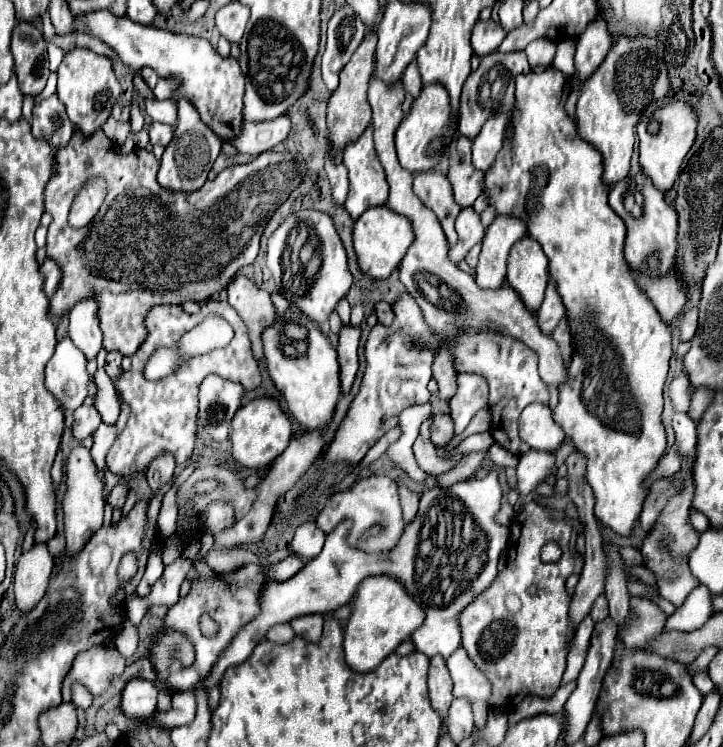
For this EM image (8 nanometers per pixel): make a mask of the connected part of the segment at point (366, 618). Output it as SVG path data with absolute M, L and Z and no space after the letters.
M368 576L356 590L352 600L352 614L344 628L344 656L352 670L374 670L382 658L392 654L400 642L408 640L412 632L424 622L424 612L414 604L406 588L392 576Z

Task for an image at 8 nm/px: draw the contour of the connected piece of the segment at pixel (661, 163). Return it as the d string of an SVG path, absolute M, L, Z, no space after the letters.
M672 102L666 104L664 108L654 110L650 116L644 116L638 122L638 138L640 138L640 166L642 172L652 180L652 184L662 190L668 192L678 174L680 174L680 166L684 156L688 154L688 150L694 144L696 138L696 114L692 112L692 108L684 102Z

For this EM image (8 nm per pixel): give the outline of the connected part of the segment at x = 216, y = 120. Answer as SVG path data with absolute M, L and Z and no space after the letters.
M98 10L88 16L80 16L78 20L74 20L74 32L100 38L120 56L124 64L134 70L152 66L162 78L180 78L182 86L174 94L176 100L188 98L198 108L202 122L206 122L220 138L234 138L240 134L244 74L236 58L222 58L206 38L162 30L152 24L144 26L132 22L128 16L116 18L108 10Z

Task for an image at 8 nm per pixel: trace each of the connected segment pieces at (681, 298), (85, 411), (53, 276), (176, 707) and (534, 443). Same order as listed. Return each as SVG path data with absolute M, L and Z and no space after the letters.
M636 274L636 282L644 294L652 300L658 314L666 324L672 324L686 304L686 292L682 288L682 280L678 274L668 274L662 278L650 278L646 274Z
M80 406L76 412L74 412L74 424L72 424L72 430L74 430L74 436L82 442L86 440L88 436L94 434L94 430L100 426L100 414L94 406Z
M50 258L44 260L44 264L40 266L40 272L44 274L44 292L46 292L48 296L52 296L52 294L56 292L56 288L58 288L58 282L60 282L60 278L62 278L62 272L60 272L60 268L56 266L56 262L50 260Z
M176 692L172 698L172 710L166 714L156 714L148 720L146 726L158 728L174 728L182 724L190 724L196 714L196 694L194 692Z
M532 402L520 414L520 438L536 450L554 452L562 440L564 432L552 420L552 410L548 404Z

